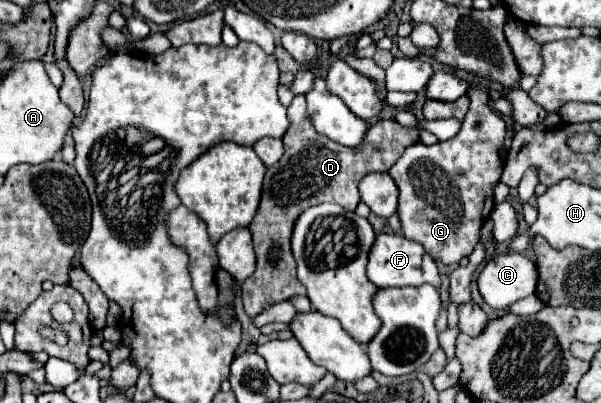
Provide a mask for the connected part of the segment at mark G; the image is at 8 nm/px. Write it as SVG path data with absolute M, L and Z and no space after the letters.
M484 85L470 87L468 97L472 101L470 111L454 139L430 147L414 143L388 171L400 189L398 215L404 237L418 241L428 255L444 265L458 263L472 253L480 229L494 209L492 187L502 175L498 151L506 139L506 123L486 107L488 93Z

